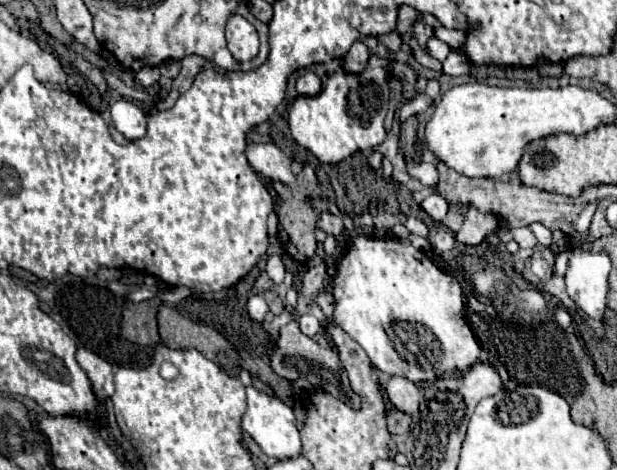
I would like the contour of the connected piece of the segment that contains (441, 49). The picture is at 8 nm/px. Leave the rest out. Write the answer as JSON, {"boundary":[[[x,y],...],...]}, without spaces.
{"boundary":[[[429,37],[429,41],[427,41],[427,53],[431,55],[431,57],[435,57],[437,61],[443,61],[449,53],[451,53],[451,49],[449,49],[449,45],[447,43],[443,43],[443,41],[439,41],[437,37]]]}

